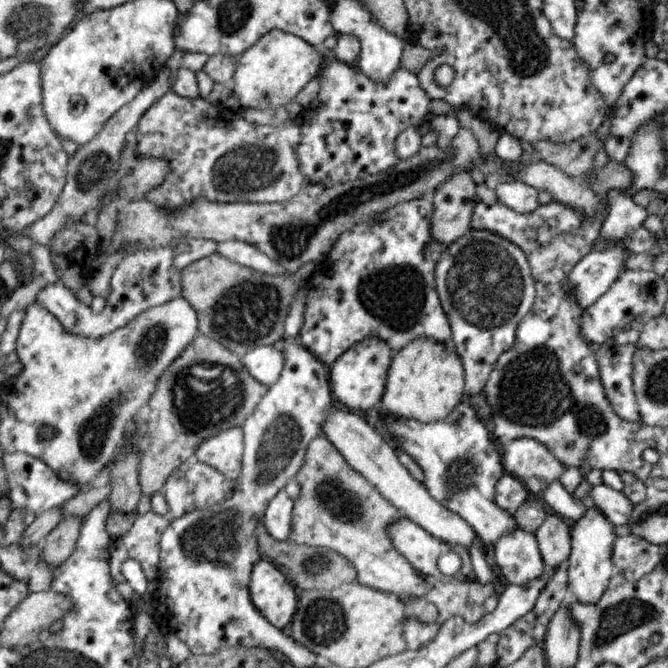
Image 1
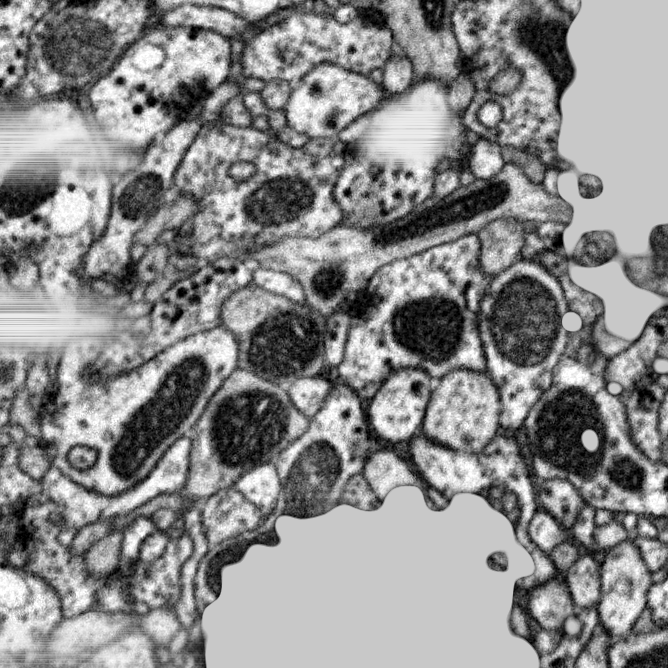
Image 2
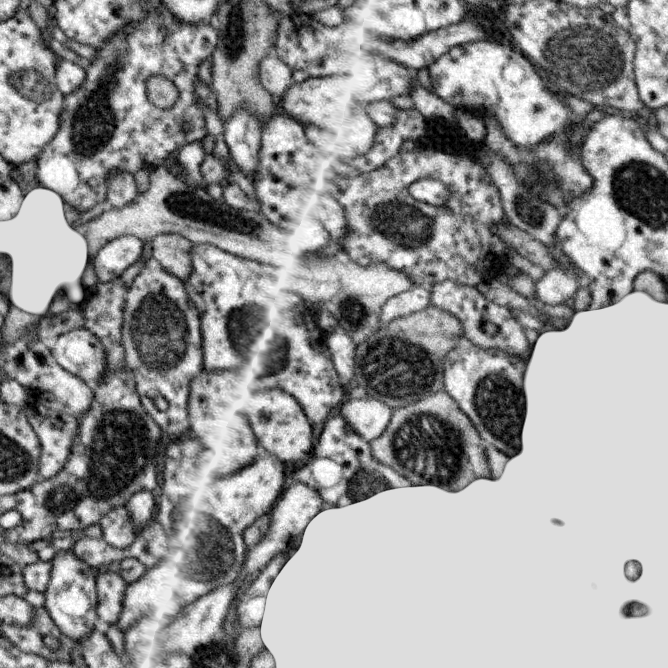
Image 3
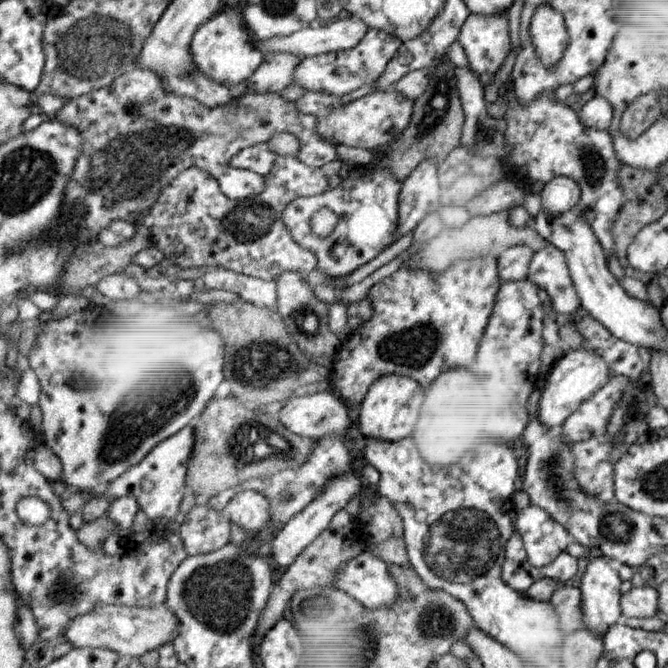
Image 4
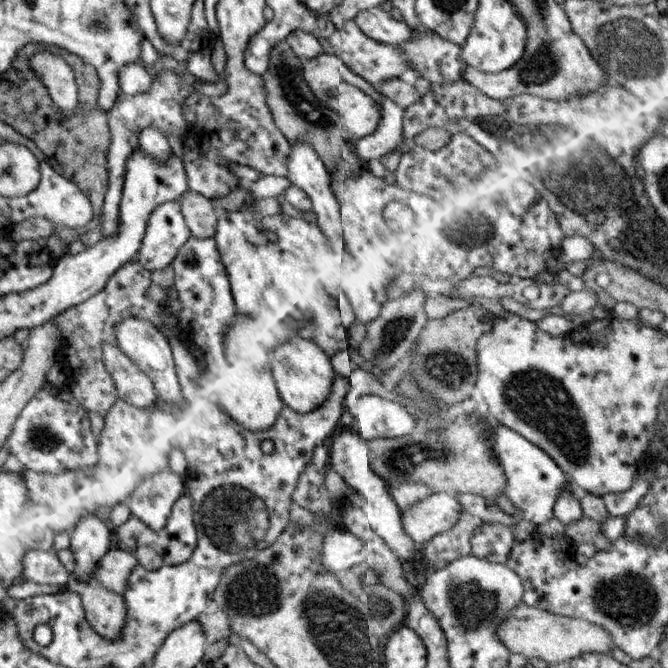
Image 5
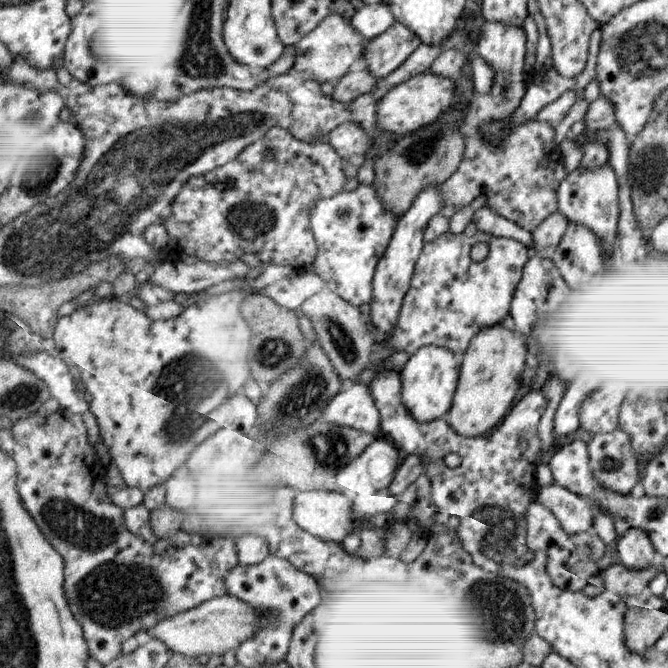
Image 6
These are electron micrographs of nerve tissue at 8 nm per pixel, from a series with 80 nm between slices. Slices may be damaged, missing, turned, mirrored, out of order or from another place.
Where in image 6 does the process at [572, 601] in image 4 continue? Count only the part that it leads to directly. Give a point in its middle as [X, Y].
[619, 580]

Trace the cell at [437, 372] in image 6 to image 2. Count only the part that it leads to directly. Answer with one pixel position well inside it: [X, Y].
[398, 413]

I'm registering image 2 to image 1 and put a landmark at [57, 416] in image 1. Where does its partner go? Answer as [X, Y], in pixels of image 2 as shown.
[93, 440]

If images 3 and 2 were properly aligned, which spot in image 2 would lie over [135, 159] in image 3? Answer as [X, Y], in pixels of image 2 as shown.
[541, 145]

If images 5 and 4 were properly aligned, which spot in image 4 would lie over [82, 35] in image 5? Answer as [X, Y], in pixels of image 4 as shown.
[642, 79]

